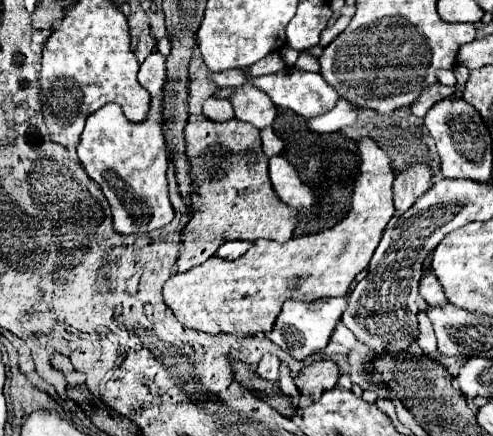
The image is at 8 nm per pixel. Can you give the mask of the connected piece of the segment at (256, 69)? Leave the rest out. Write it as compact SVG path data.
M271 53L267 57L263 57L261 61L245 67L243 71L247 71L249 77L259 77L259 75L265 75L265 73L275 73L275 71L281 71L285 67L283 59L279 53Z

